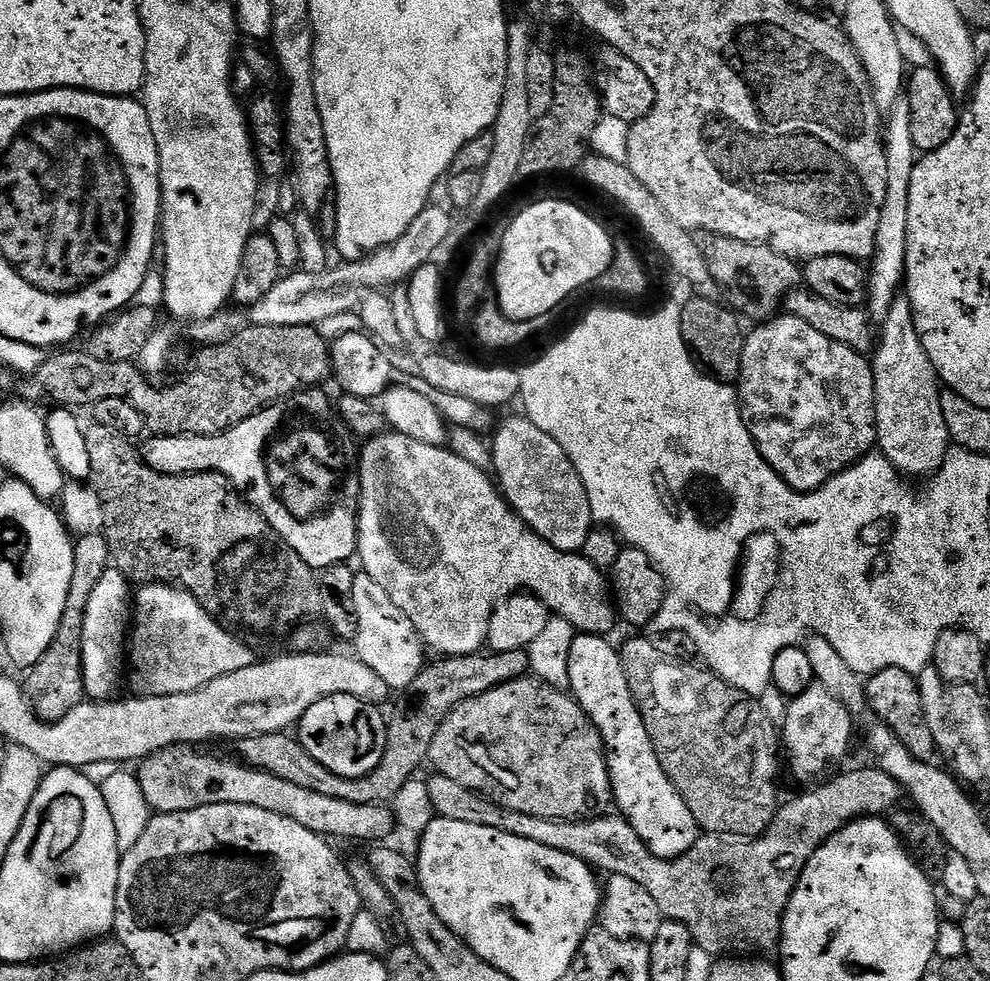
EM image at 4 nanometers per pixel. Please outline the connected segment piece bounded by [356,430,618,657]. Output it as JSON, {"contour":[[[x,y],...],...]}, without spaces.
{"contour":[[[385,430],[379,436],[369,439],[368,444],[359,449],[358,471],[360,474],[360,506],[356,518],[356,551],[358,561],[362,567],[363,575],[374,578],[390,598],[394,598],[394,606],[410,618],[410,622],[416,627],[416,633],[420,635],[421,641],[429,649],[432,648],[441,657],[446,656],[474,656],[485,647],[488,639],[488,627],[490,618],[494,614],[496,605],[508,596],[527,594],[537,596],[543,600],[552,616],[561,616],[566,622],[570,622],[577,633],[586,636],[607,637],[618,625],[618,613],[614,603],[614,597],[610,591],[609,581],[605,573],[591,564],[584,555],[578,552],[563,552],[554,550],[552,546],[543,540],[526,522],[513,510],[508,501],[504,499],[495,479],[485,469],[466,462],[466,458],[458,458],[447,447],[438,445],[426,445],[425,442],[415,441],[395,430]]]}

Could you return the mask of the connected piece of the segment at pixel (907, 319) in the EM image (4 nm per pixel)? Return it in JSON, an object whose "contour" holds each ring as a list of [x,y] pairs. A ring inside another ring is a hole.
{"contour":[[[897,295],[880,329],[882,338],[879,337],[872,358],[878,452],[895,466],[901,477],[928,478],[944,464],[950,441],[942,415],[942,386],[914,326],[912,303],[907,295]]]}

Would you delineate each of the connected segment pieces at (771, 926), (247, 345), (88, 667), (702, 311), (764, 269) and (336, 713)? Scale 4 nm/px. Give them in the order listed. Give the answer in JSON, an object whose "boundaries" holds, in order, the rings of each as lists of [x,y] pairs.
{"boundaries":[[[[875,766],[856,768],[853,772],[844,772],[841,776],[834,777],[829,784],[820,782],[815,786],[809,787],[812,788],[809,792],[804,792],[801,796],[796,796],[793,800],[786,801],[785,804],[783,801],[777,807],[770,826],[761,836],[753,836],[751,838],[741,839],[739,842],[733,842],[729,837],[719,834],[704,834],[694,842],[694,846],[690,846],[690,850],[686,850],[686,854],[682,854],[677,860],[667,860],[666,858],[658,858],[655,856],[642,842],[642,838],[638,838],[638,830],[634,830],[634,826],[630,826],[630,822],[619,814],[597,814],[587,820],[547,820],[546,818],[534,818],[534,814],[518,814],[518,810],[510,810],[506,806],[496,804],[493,800],[488,799],[487,796],[478,794],[474,790],[470,790],[466,786],[462,786],[460,783],[454,782],[450,778],[439,774],[432,774],[430,778],[427,777],[426,783],[428,785],[430,802],[433,804],[433,810],[436,816],[454,818],[454,822],[474,822],[474,826],[490,826],[490,830],[502,830],[502,834],[514,834],[514,838],[527,838],[530,842],[539,842],[542,846],[550,846],[550,850],[562,850],[562,854],[574,854],[574,858],[591,864],[593,869],[599,870],[601,873],[604,871],[604,874],[608,876],[621,876],[622,878],[630,878],[633,882],[638,882],[638,886],[642,886],[642,890],[649,892],[650,898],[654,898],[654,902],[658,902],[658,910],[660,911],[661,917],[666,920],[673,920],[674,922],[682,922],[682,926],[686,926],[686,930],[690,930],[693,945],[702,950],[706,950],[706,953],[713,958],[756,958],[761,954],[768,954],[764,952],[775,953],[780,943],[780,928],[784,924],[784,912],[788,909],[788,903],[794,894],[796,884],[799,882],[800,876],[804,872],[806,865],[810,862],[812,855],[835,832],[842,830],[845,826],[852,823],[853,820],[883,817],[885,813],[895,809],[899,805],[896,803],[899,802],[900,795],[902,796],[900,784],[894,778],[890,778],[890,774],[886,774]]],[[[253,324],[251,326],[245,326],[240,329],[239,332],[233,333],[230,339],[224,340],[220,344],[214,344],[205,347],[200,350],[200,353],[196,356],[196,365],[181,378],[177,384],[172,384],[169,388],[155,388],[153,381],[149,379],[147,375],[133,361],[123,360],[122,362],[110,362],[109,360],[99,360],[94,358],[86,350],[80,350],[80,352],[68,352],[72,350],[56,350],[51,353],[47,358],[45,358],[40,367],[36,369],[35,372],[31,373],[27,377],[28,380],[24,384],[24,396],[25,401],[28,402],[40,402],[36,400],[53,400],[51,403],[53,405],[62,408],[73,408],[76,410],[81,410],[80,408],[87,409],[93,404],[102,402],[102,398],[122,398],[123,400],[128,400],[144,415],[145,421],[149,425],[152,424],[156,427],[155,431],[157,433],[166,436],[217,436],[220,432],[225,432],[230,430],[234,426],[238,426],[238,422],[242,422],[246,418],[250,418],[256,412],[261,412],[263,408],[267,408],[270,404],[277,404],[279,400],[285,400],[288,396],[294,395],[296,392],[303,392],[305,388],[314,388],[323,385],[324,379],[331,377],[332,373],[332,360],[331,360],[331,350],[329,341],[326,339],[324,341],[324,336],[320,333],[321,329],[316,326],[258,326]]],[[[115,566],[109,567],[108,571],[104,572],[102,574],[102,578],[98,578],[98,586],[94,586],[94,590],[90,594],[90,602],[86,606],[86,618],[84,619],[84,625],[82,626],[82,670],[84,671],[84,695],[85,695],[85,697],[87,697],[87,699],[89,701],[92,701],[92,702],[103,702],[105,700],[113,699],[113,697],[115,697],[117,695],[117,693],[119,693],[119,692],[116,692],[116,691],[119,690],[119,688],[120,688],[120,680],[121,680],[121,684],[122,684],[122,677],[125,675],[125,672],[126,672],[126,645],[127,645],[127,643],[128,643],[128,641],[130,639],[130,621],[132,619],[133,607],[134,607],[134,592],[133,592],[133,589],[130,587],[130,582],[127,580],[127,578],[125,578],[123,576],[123,574],[121,574],[118,571],[118,569],[115,568]]],[[[691,299],[680,308],[680,329],[688,351],[707,375],[721,384],[735,385],[740,378],[745,338],[745,333],[740,332],[737,313],[731,307],[723,308],[716,300]]],[[[712,236],[709,241],[709,244],[705,243],[702,248],[706,266],[721,293],[732,299],[731,307],[741,317],[749,316],[752,322],[770,320],[781,311],[788,293],[801,287],[801,265],[770,250],[770,246],[742,242],[725,236]]],[[[353,696],[322,698],[322,702],[314,702],[314,706],[310,706],[300,719],[298,738],[308,753],[326,766],[326,770],[334,770],[334,774],[346,778],[365,776],[378,766],[378,762],[382,762],[386,750],[388,725],[385,713],[380,711],[377,705]]]]}

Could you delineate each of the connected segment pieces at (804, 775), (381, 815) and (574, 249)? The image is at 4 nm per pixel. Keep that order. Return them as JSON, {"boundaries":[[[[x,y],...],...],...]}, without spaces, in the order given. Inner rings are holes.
{"boundaries":[[[[813,683],[802,694],[787,701],[782,724],[782,748],[786,753],[786,764],[792,767],[792,776],[796,780],[816,782],[835,760],[840,760],[848,752],[848,743],[852,740],[854,718],[838,698],[826,691],[820,684]]],[[[176,744],[172,748],[163,748],[139,765],[135,775],[153,813],[185,812],[215,804],[258,806],[258,810],[270,810],[270,814],[294,818],[298,826],[306,826],[306,830],[325,838],[341,836],[344,840],[376,840],[372,842],[383,842],[397,825],[389,805],[358,806],[355,802],[325,798],[323,794],[313,794],[303,786],[293,786],[282,778],[274,778],[274,774],[250,768],[239,759],[227,760],[224,756],[204,751],[208,750],[191,744]]],[[[540,200],[524,208],[512,220],[508,229],[503,229],[500,238],[500,254],[494,269],[494,300],[510,318],[529,320],[548,316],[567,296],[575,294],[587,284],[595,285],[600,275],[610,266],[613,237],[588,212],[583,212],[568,200]]]]}

